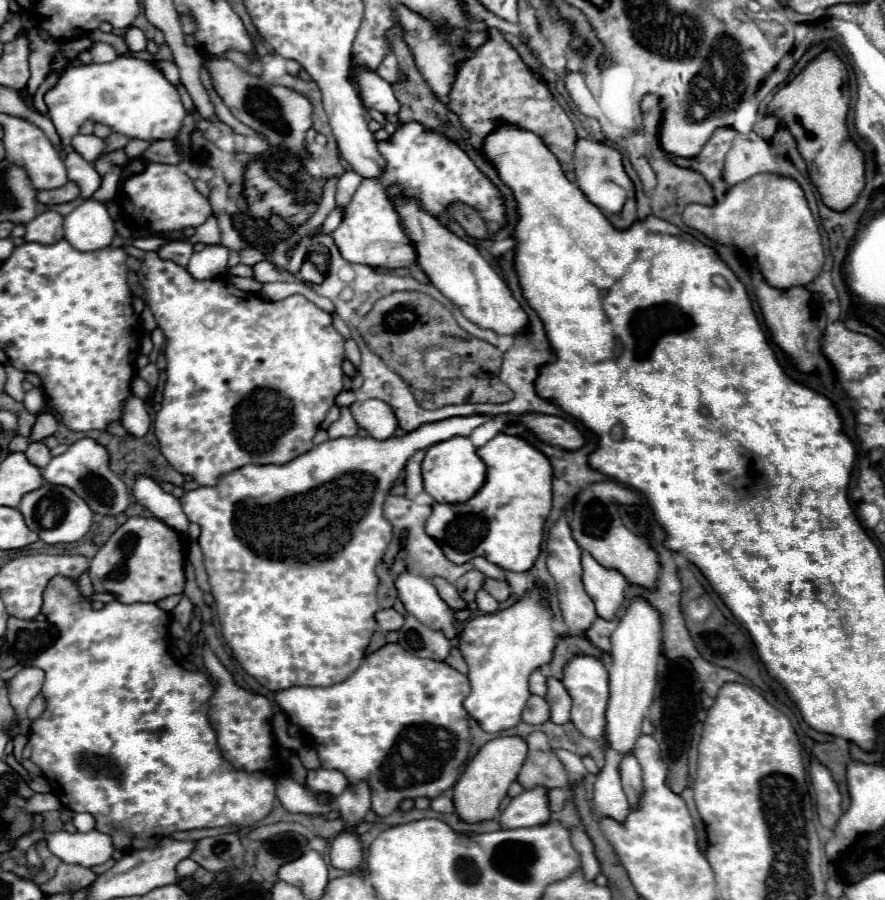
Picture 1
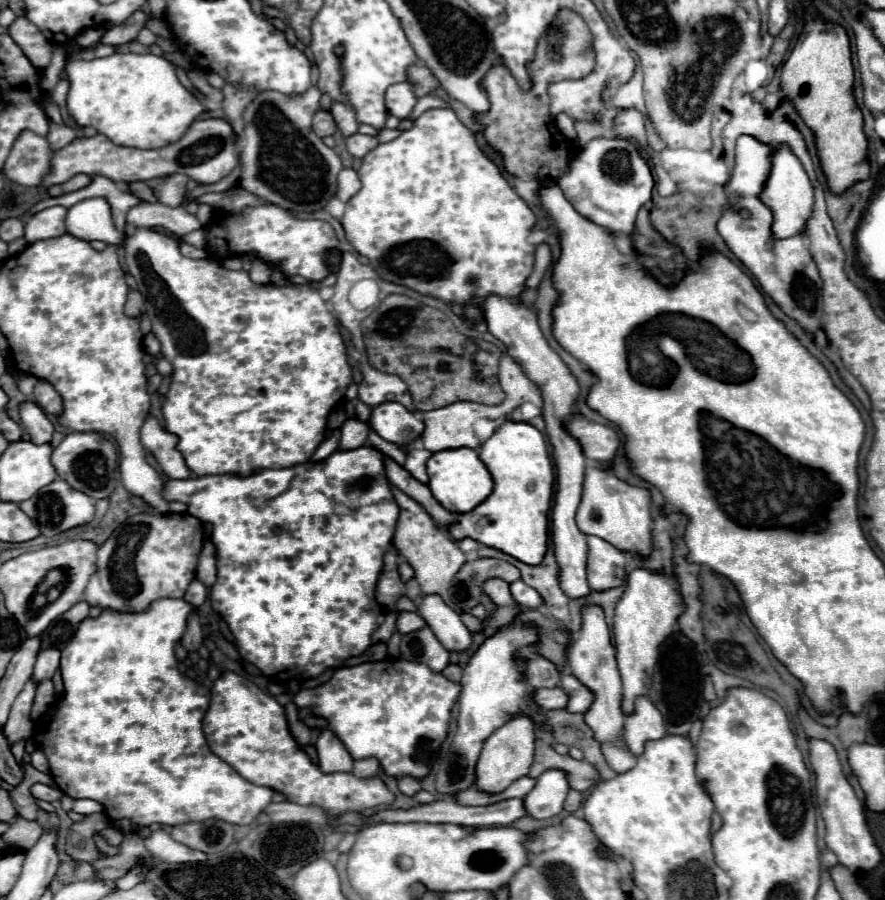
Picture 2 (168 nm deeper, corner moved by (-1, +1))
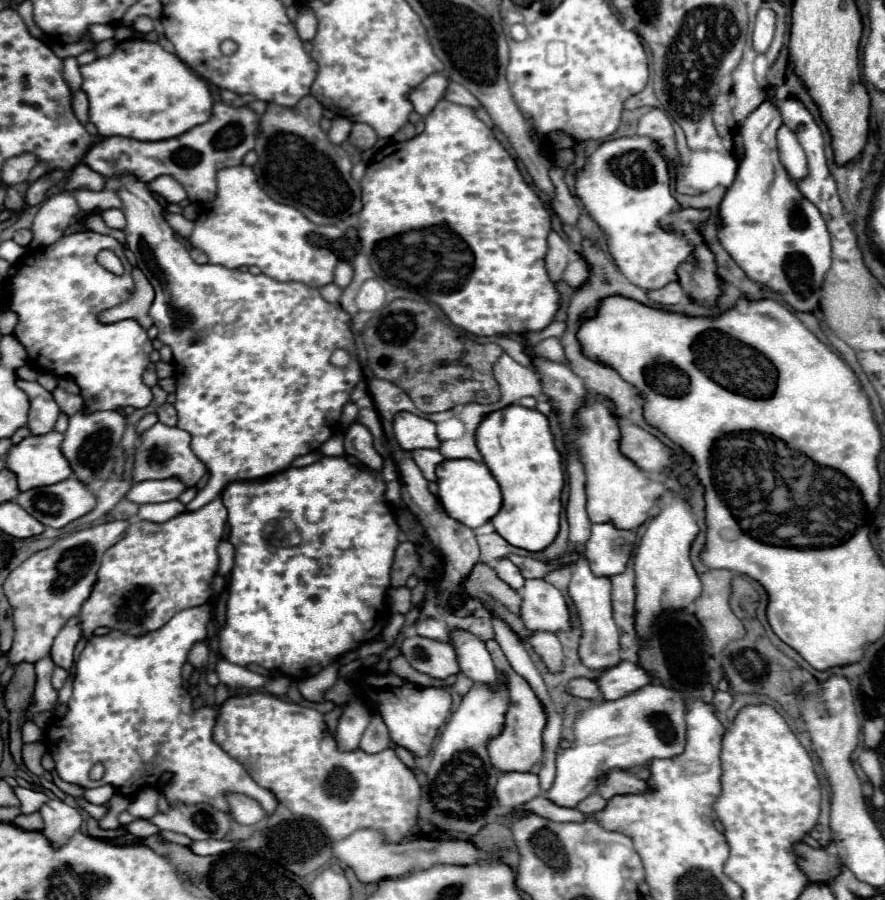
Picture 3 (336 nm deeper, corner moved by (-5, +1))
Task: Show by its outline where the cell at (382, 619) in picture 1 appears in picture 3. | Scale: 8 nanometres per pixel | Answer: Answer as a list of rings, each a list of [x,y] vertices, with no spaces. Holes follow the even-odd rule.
[[[426,617],[426,619],[420,619],[416,621],[414,625],[416,633],[422,635],[422,637],[428,637],[428,639],[438,639],[438,641],[450,641],[448,637],[448,625],[436,617]]]

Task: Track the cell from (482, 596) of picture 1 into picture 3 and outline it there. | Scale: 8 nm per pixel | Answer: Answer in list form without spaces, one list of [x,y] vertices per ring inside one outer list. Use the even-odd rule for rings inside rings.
[[[500,559],[498,563],[496,563],[496,575],[504,581],[504,583],[508,583],[512,589],[520,589],[522,585],[524,585],[524,577],[520,575],[520,571],[518,571],[518,567],[512,563],[512,561],[508,561],[508,559]]]

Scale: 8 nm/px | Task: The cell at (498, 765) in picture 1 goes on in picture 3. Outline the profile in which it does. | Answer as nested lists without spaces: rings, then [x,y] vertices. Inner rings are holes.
[[[494,639],[484,641],[488,653],[494,659],[494,665],[498,669],[498,673],[502,673],[502,677],[508,681],[508,697],[510,697],[510,705],[506,711],[506,719],[504,719],[504,727],[500,731],[500,735],[492,737],[488,743],[488,755],[492,765],[502,771],[502,773],[514,773],[514,771],[530,771],[530,767],[534,763],[538,763],[542,759],[542,729],[546,725],[546,715],[544,709],[538,701],[538,697],[534,695],[534,691],[528,687],[528,683],[510,669],[500,645],[496,645]]]

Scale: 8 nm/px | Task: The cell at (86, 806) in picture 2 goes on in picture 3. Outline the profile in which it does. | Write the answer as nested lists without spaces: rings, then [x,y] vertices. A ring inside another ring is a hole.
[[[104,785],[104,787],[98,787],[98,789],[86,789],[84,791],[84,799],[88,803],[94,803],[94,805],[106,805],[114,795],[114,789],[110,785]]]

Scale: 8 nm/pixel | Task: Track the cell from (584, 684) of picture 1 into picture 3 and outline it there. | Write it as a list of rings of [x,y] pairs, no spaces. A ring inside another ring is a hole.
[[[580,557],[576,571],[572,573],[572,581],[568,585],[568,595],[574,601],[574,607],[580,617],[580,629],[582,639],[578,645],[578,657],[580,661],[594,671],[606,671],[612,669],[612,665],[618,665],[620,659],[620,643],[618,643],[618,629],[612,619],[612,605],[610,605],[610,579],[608,577],[596,577],[586,557]]]

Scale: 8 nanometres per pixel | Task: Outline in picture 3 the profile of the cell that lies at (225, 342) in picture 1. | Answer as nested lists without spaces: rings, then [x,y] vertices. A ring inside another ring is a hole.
[[[130,175],[124,177],[114,177],[118,189],[116,195],[122,199],[124,203],[124,215],[126,215],[126,247],[136,255],[136,265],[138,269],[148,277],[148,281],[154,287],[154,303],[150,307],[150,317],[154,321],[154,325],[158,327],[158,339],[168,345],[172,349],[174,355],[174,365],[176,365],[176,401],[174,401],[174,409],[178,413],[178,427],[188,431],[192,435],[192,451],[196,453],[196,457],[200,457],[200,461],[204,461],[206,469],[208,469],[208,483],[204,489],[200,489],[196,493],[196,497],[186,505],[188,511],[196,511],[204,505],[208,505],[228,483],[232,481],[248,481],[248,479],[260,479],[260,477],[268,477],[272,473],[278,473],[282,469],[286,469],[296,457],[302,457],[310,451],[316,451],[322,447],[324,441],[330,439],[332,435],[332,427],[334,423],[338,423],[342,407],[350,401],[350,393],[354,389],[354,385],[360,381],[362,377],[362,369],[360,363],[356,359],[350,361],[348,367],[336,367],[330,363],[330,355],[334,349],[346,349],[348,353],[354,351],[354,335],[350,331],[350,315],[346,311],[342,311],[340,305],[328,303],[318,289],[308,287],[304,283],[296,283],[296,281],[276,281],[268,275],[252,275],[248,271],[238,271],[238,269],[228,269],[224,265],[200,265],[196,263],[188,249],[176,239],[172,227],[164,221],[162,215],[162,205],[152,197],[152,193],[148,191],[146,183],[136,181]]]

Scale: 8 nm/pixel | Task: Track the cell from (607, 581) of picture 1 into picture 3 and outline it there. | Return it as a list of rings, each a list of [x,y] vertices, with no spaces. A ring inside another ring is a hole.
[[[602,523],[602,525],[592,525],[592,535],[586,543],[586,559],[590,563],[592,573],[596,573],[598,577],[614,577],[624,573],[626,563],[632,555],[636,543],[636,531],[622,531],[612,527],[610,523]]]

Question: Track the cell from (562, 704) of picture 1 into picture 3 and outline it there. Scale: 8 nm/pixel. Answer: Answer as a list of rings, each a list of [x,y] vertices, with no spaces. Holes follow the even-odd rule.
[[[622,661],[620,665],[598,675],[594,681],[596,685],[600,685],[602,699],[612,701],[612,699],[620,699],[624,695],[630,695],[642,689],[644,685],[650,683],[650,677],[638,663]]]

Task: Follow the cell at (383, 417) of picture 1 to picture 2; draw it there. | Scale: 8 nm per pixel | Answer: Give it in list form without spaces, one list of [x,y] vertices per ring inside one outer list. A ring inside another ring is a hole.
[[[384,403],[372,409],[370,427],[386,441],[398,443],[398,447],[414,443],[422,431],[424,423],[412,411],[400,403]]]

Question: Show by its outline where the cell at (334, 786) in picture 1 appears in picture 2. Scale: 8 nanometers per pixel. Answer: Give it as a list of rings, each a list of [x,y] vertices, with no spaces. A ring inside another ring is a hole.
[[[324,729],[324,733],[318,737],[316,749],[318,749],[318,765],[326,773],[352,771],[354,759],[350,757],[344,743],[330,729]]]

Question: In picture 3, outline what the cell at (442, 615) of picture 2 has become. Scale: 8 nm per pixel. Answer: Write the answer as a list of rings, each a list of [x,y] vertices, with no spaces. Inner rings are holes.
[[[452,629],[450,637],[452,637],[452,647],[456,649],[460,671],[468,675],[474,683],[496,685],[498,673],[484,643],[476,635],[464,629]]]

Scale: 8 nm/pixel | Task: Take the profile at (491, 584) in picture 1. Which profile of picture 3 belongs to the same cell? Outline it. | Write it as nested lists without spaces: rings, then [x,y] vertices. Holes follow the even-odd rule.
[[[528,579],[520,589],[522,619],[530,631],[566,631],[570,613],[562,593],[544,579]]]

